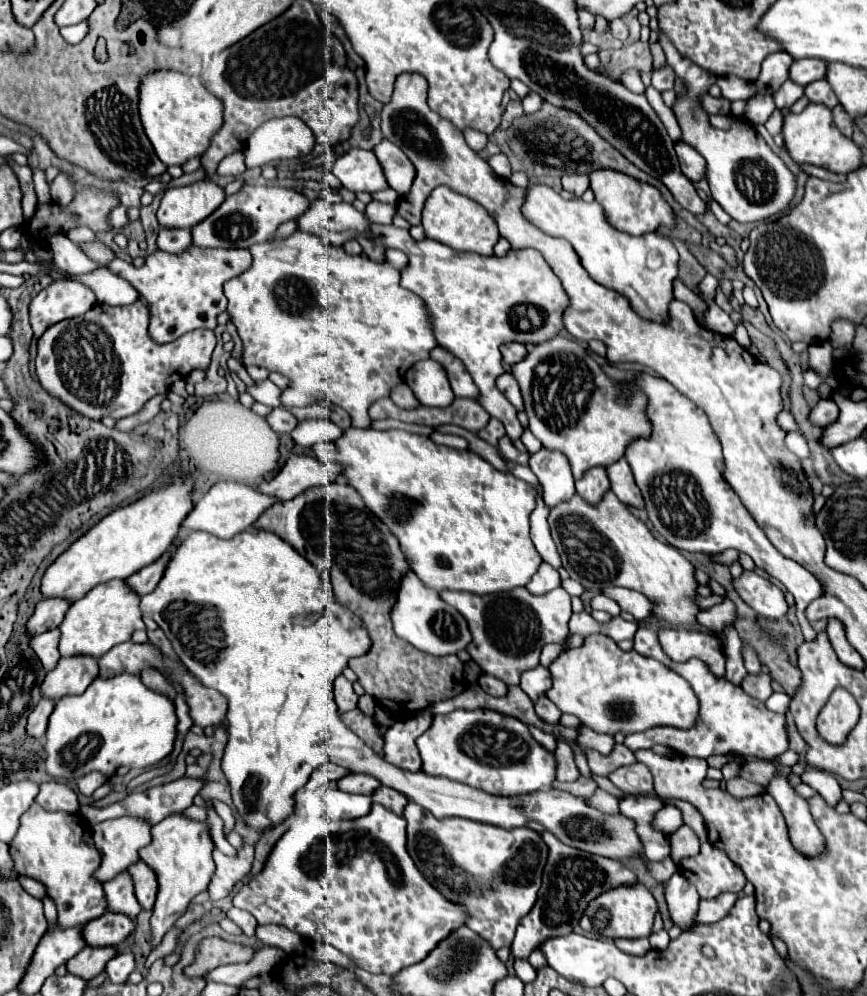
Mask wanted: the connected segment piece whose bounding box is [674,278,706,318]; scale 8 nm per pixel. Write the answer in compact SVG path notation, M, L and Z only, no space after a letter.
M674 280L674 298L678 298L678 300L682 300L682 302L686 302L692 310L694 310L694 314L700 318L700 314L706 310L706 304L688 288L688 286L684 286L684 282L682 280Z

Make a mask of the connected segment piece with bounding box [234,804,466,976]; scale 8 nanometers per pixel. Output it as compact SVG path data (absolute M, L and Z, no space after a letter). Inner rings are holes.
M372 804L372 810L366 816L354 818L354 820L338 820L338 822L334 822L334 820L328 820L328 818L304 818L304 820L292 824L288 828L288 832L284 832L282 838L276 842L276 846L270 852L262 872L258 876L250 878L240 888L240 892L234 896L234 906L240 908L240 910L250 912L258 920L258 924L280 924L280 926L286 926L288 930L298 932L303 938L312 938L316 942L326 942L326 944L338 948L342 954L352 958L352 962L358 968L362 968L362 970L368 970L372 974L388 974L388 976L394 976L402 968L412 966L412 964L420 962L422 958L426 958L428 952L434 950L440 940L444 940L454 928L462 926L464 920L466 920L466 912L460 906L448 902L442 894L438 894L438 890L434 890L426 882L426 878L420 874L420 870L414 866L414 862L412 862L412 858L410 858L410 854L406 850L406 820L402 816L386 810L382 804Z

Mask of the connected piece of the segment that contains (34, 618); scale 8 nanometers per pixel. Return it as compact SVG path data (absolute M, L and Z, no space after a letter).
M40 600L34 608L34 614L26 622L26 634L32 638L46 630L58 628L58 624L64 620L68 606L70 604L66 600Z

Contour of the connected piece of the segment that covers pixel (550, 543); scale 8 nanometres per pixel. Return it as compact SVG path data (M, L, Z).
M540 486L536 488L538 490L538 508L532 512L532 516L530 516L530 534L532 534L532 542L534 542L534 546L536 546L536 550L540 552L540 556L552 566L552 568L560 568L562 566L562 560L560 560L560 556L558 556L558 552L556 552L556 544L554 544L554 540L552 540L552 536L550 536L550 526L548 526L548 508L544 506L544 502L542 502L542 496L540 496Z

